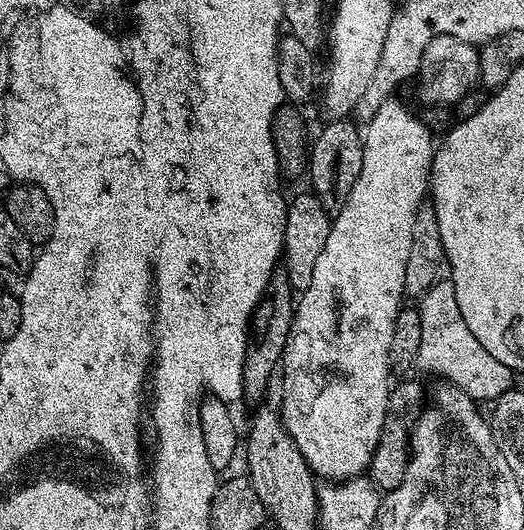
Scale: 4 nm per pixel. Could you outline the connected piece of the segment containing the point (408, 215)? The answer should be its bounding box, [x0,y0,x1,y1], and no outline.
[279,97,435,481]

